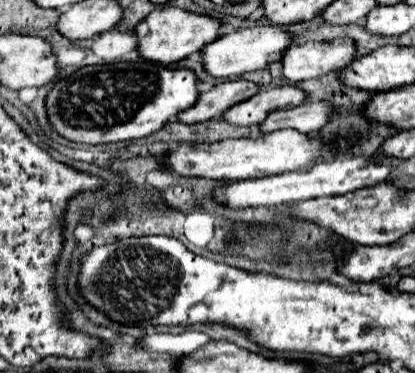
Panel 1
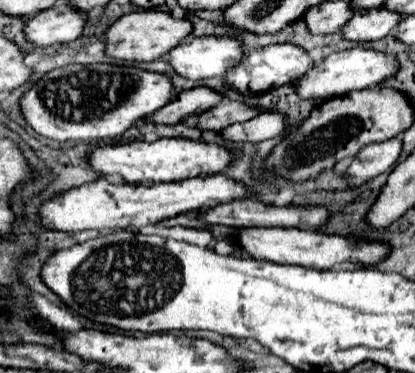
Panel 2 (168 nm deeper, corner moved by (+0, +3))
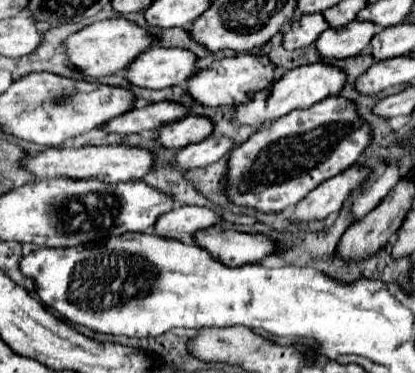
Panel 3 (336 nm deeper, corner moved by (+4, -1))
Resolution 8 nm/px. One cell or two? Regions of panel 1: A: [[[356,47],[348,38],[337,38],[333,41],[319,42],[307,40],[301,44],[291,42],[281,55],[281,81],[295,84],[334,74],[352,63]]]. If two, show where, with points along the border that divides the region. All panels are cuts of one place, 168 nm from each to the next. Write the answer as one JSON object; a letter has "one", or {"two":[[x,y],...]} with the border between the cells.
{"A":"one"}

